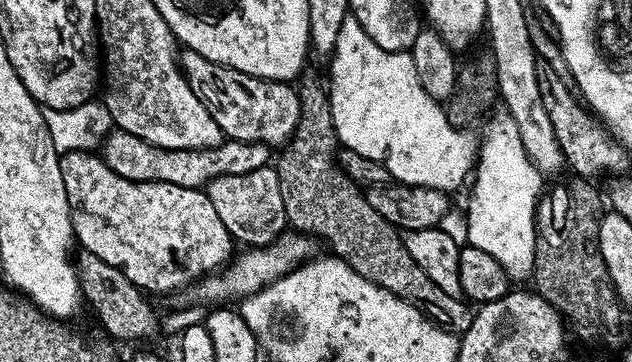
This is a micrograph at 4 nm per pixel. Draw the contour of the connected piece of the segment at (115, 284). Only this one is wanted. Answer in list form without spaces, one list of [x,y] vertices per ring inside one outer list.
[[[84,250],[75,256],[77,276],[81,280],[81,294],[86,305],[93,307],[99,323],[114,341],[117,340],[149,340],[159,332],[159,315],[149,305],[150,297],[136,288],[115,266],[107,266],[103,258]]]

